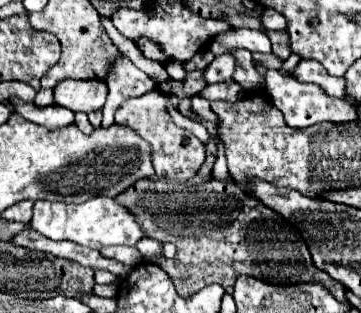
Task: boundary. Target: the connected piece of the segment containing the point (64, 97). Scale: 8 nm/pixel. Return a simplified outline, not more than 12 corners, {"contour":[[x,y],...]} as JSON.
{"contour":[[62,80],[54,104],[88,114],[104,106],[102,80]]}

